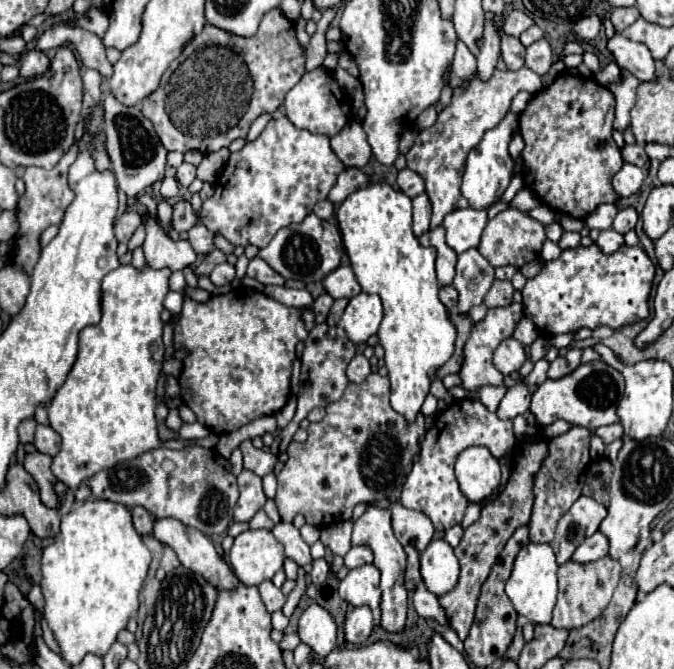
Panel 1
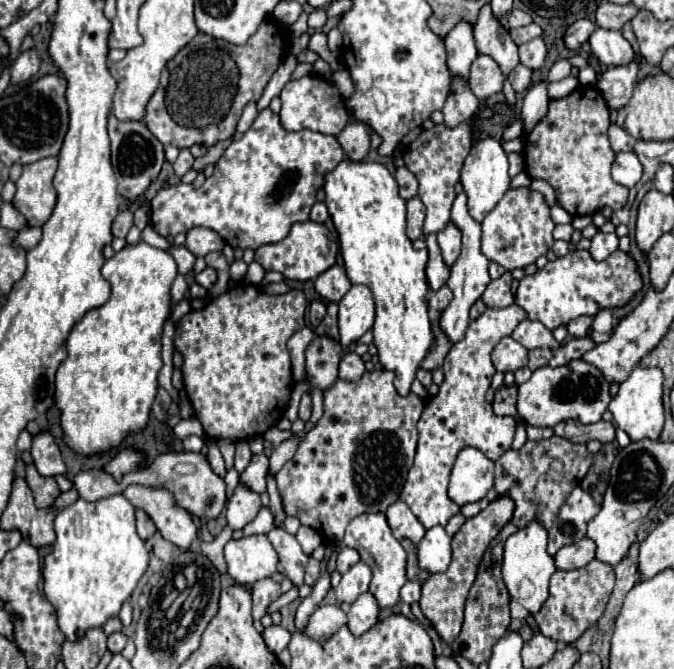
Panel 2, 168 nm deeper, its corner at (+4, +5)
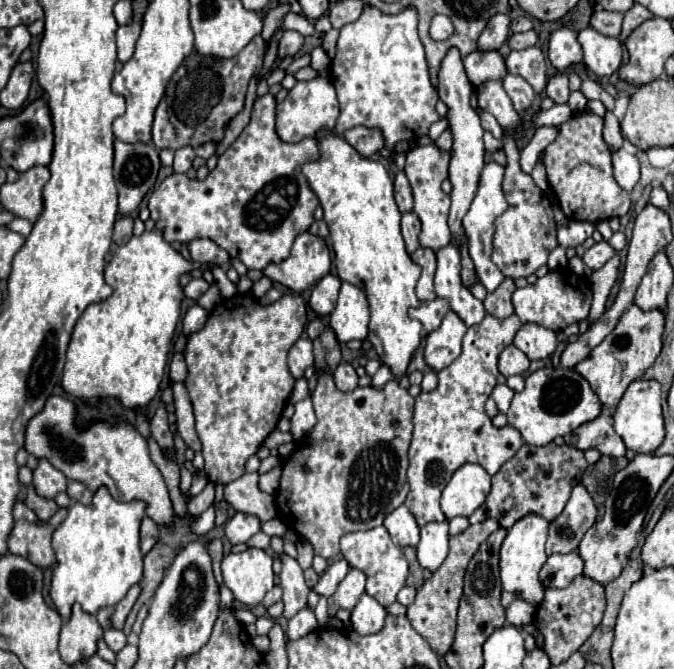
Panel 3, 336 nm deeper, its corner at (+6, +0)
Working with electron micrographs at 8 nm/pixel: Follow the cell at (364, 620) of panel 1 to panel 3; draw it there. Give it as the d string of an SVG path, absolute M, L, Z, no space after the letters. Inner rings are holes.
M362 594L360 602L356 604L356 608L352 610L352 628L366 636L366 634L376 634L384 628L384 606L378 604L376 598L368 596L368 594Z

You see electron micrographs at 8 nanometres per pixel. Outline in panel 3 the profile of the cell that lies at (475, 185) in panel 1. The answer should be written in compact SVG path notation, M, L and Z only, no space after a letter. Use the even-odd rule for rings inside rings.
M486 164L484 170L482 170L482 176L480 176L480 186L478 186L478 192L472 200L472 206L468 210L468 214L464 216L462 220L462 228L464 228L464 236L466 236L466 242L468 242L468 252L470 252L470 258L474 262L474 272L476 272L476 278L478 282L488 290L488 292L494 292L502 280L504 280L504 274L500 272L500 268L492 262L492 238L494 238L494 220L508 208L506 200L504 200L504 194L502 194L502 176L504 176L504 168L500 164Z

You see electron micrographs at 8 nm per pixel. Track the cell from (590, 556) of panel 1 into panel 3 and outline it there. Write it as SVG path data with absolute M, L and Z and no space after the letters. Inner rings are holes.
M578 552L548 556L546 564L540 570L540 582L544 588L566 588L576 576L582 574L584 562Z

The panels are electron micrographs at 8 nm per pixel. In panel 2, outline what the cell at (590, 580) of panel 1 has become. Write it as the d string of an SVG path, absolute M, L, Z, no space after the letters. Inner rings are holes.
M592 559L586 567L572 569L572 571L556 569L556 573L550 579L550 597L546 599L538 615L534 615L540 633L564 643L576 641L590 625L594 625L602 617L614 587L614 579L616 579L614 567L598 559Z

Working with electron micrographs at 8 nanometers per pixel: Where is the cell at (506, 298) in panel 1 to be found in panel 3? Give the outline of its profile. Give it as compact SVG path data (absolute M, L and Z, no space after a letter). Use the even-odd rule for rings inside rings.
M506 278L500 288L496 288L496 292L490 292L484 300L484 308L488 314L496 316L496 318L508 318L514 314L514 306L512 306L512 292L516 290L514 280Z

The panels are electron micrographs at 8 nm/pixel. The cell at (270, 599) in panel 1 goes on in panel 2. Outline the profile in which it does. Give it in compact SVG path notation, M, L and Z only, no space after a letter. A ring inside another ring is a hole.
M264 577L252 585L252 595L254 595L254 607L252 607L252 617L262 619L268 611L268 605L280 597L280 585L272 577Z

